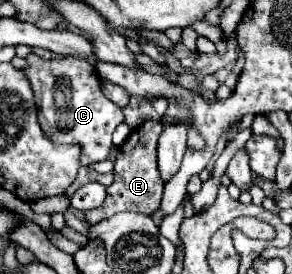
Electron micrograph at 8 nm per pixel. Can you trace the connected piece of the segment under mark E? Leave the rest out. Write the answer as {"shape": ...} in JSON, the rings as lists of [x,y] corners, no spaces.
{"shape":[[[149,120],[141,126],[137,126],[129,138],[119,146],[121,150],[117,152],[117,160],[115,160],[115,168],[117,168],[117,180],[107,186],[107,198],[105,202],[95,208],[95,210],[87,210],[87,222],[89,224],[97,224],[103,218],[109,218],[117,212],[141,212],[141,214],[153,214],[159,204],[161,204],[161,196],[163,196],[163,188],[165,184],[159,182],[159,168],[157,168],[157,140],[161,134],[163,126],[161,122]]]}

